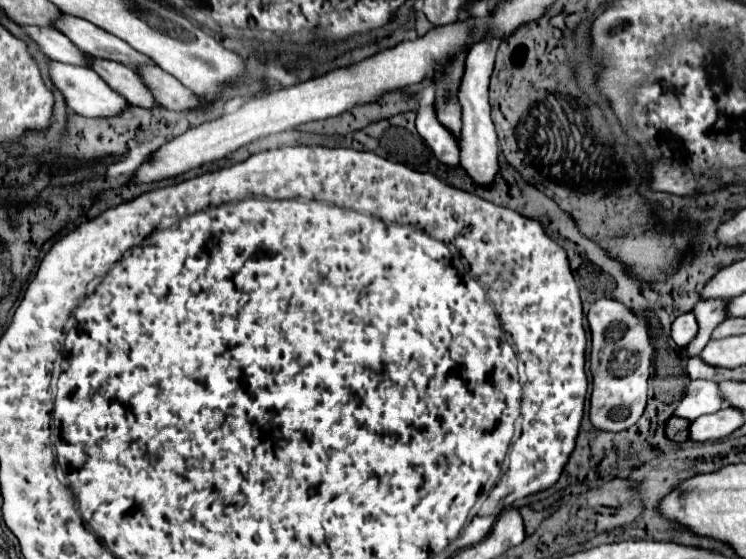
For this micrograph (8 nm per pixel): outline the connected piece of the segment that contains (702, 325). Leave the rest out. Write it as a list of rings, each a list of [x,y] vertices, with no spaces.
[[[705,300],[705,302],[697,302],[693,308],[693,314],[697,318],[699,324],[699,332],[695,336],[695,340],[691,340],[691,344],[685,346],[685,356],[693,358],[699,356],[699,352],[705,348],[705,344],[711,338],[711,332],[715,328],[715,324],[723,322],[725,316],[725,300]]]

